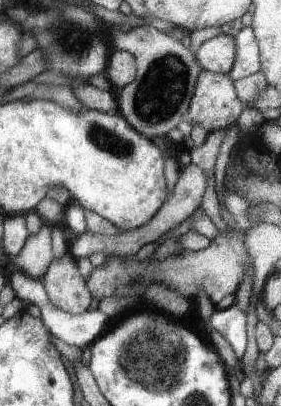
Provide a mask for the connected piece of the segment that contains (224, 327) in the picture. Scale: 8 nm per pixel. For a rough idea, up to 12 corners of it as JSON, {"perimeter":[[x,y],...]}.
{"perimeter":[[237,303],[210,316],[239,361],[247,343],[247,312]]}

